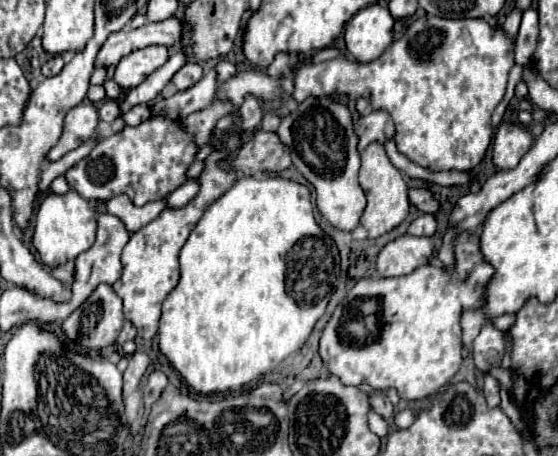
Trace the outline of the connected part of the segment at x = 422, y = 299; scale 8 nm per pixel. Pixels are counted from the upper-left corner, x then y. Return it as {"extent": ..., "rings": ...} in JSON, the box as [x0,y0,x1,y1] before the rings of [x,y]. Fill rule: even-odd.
{"extent":[319,228,495,400],"rings":[[[481,228],[477,232],[457,232],[453,238],[453,252],[455,252],[455,266],[453,268],[437,268],[437,266],[419,266],[411,274],[395,276],[395,278],[361,278],[343,298],[343,302],[333,312],[331,320],[327,322],[321,342],[319,354],[323,364],[329,368],[331,374],[339,376],[343,384],[361,386],[369,384],[375,390],[389,390],[395,388],[403,400],[423,400],[441,386],[445,386],[455,372],[459,370],[459,352],[461,352],[461,314],[473,308],[485,306],[485,290],[495,274],[495,268],[483,258],[481,244],[479,244]],[[375,298],[379,302],[379,310],[373,316],[365,316],[361,306],[365,300]],[[349,326],[363,326],[363,330],[353,330]]]}

